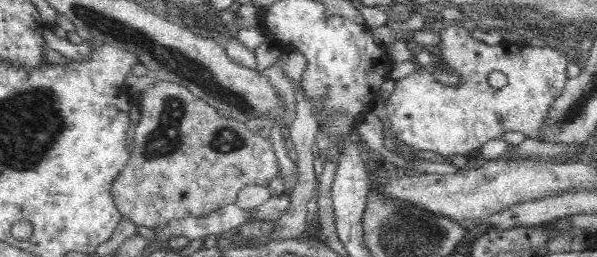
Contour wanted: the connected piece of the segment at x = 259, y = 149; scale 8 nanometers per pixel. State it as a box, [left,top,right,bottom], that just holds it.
[111,81,279,228]

